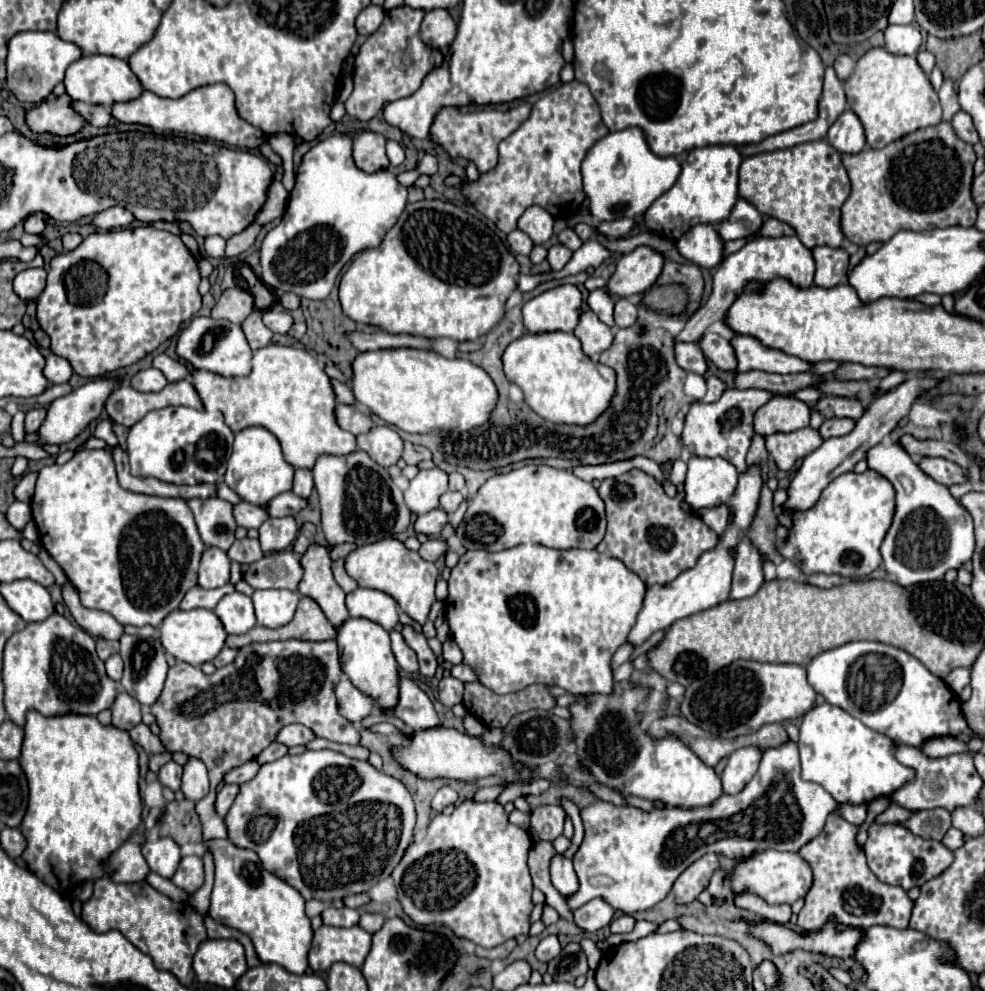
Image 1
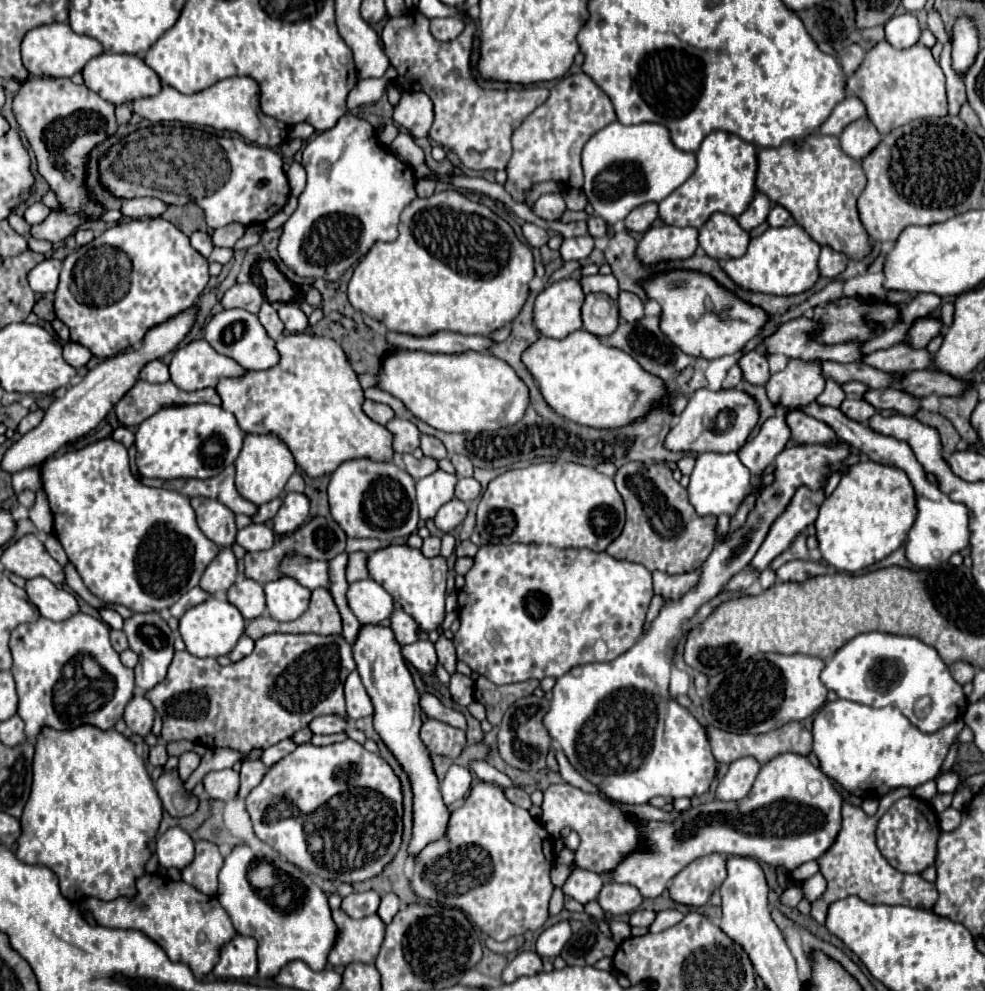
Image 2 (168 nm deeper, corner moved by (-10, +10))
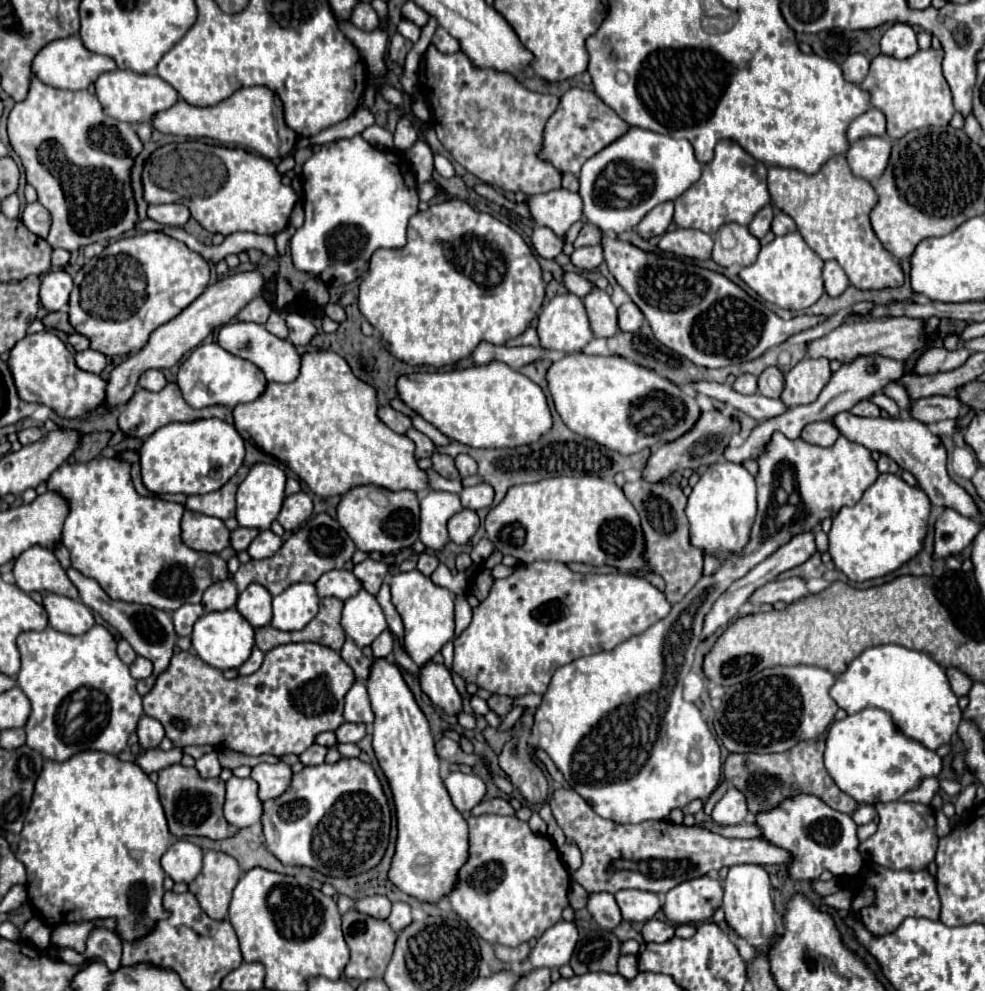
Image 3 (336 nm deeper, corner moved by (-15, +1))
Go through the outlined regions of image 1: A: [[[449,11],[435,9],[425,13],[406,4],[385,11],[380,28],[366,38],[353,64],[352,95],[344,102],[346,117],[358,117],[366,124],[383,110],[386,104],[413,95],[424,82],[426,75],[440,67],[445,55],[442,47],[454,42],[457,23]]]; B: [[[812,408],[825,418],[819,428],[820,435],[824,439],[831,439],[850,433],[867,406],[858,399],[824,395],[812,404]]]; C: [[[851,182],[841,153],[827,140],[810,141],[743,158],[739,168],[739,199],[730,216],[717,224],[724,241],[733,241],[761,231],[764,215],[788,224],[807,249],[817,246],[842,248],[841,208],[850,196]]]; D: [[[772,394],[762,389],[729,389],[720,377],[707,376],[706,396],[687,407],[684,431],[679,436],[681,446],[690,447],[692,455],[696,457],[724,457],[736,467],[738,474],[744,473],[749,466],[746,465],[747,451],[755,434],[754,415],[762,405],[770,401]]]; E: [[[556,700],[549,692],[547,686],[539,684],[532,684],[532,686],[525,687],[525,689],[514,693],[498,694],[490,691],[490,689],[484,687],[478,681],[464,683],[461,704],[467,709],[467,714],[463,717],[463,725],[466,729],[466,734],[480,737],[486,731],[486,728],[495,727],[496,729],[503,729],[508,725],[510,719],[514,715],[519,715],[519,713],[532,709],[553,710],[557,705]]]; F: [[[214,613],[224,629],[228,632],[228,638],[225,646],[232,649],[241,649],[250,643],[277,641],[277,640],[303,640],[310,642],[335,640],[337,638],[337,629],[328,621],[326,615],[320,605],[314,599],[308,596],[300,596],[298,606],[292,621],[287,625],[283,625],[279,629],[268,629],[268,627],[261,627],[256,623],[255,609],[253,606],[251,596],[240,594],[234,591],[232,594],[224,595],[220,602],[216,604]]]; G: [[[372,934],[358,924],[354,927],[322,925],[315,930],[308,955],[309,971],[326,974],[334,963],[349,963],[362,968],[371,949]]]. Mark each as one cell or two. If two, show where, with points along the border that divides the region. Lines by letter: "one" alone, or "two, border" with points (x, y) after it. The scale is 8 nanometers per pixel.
A: two, border (425, 13), (419, 28), (420, 37), (427, 44), (438, 50)
B: two, border (825, 418), (839, 416), (855, 420)
C: two, border (739, 198), (747, 200), (763, 216)
D: two, border (727, 388), (713, 402), (700, 401)
E: two, border (467, 713), (473, 714), (486, 727)
F: two, border (256, 624), (241, 634), (228, 634)
G: one

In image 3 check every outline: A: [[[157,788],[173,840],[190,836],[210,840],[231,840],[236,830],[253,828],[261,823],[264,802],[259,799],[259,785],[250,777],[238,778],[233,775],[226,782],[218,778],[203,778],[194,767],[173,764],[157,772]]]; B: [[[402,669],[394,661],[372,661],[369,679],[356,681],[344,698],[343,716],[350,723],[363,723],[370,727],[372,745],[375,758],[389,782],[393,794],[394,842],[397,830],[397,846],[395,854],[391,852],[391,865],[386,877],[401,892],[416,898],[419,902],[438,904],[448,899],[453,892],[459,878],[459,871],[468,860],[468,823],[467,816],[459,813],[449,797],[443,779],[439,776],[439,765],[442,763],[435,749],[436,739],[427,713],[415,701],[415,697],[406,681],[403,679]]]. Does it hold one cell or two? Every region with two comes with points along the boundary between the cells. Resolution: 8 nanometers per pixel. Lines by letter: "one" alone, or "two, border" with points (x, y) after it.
A: two, border (226, 782), (223, 816), (235, 830)
B: two, border (365, 682), (373, 714), (373, 721), (370, 727)

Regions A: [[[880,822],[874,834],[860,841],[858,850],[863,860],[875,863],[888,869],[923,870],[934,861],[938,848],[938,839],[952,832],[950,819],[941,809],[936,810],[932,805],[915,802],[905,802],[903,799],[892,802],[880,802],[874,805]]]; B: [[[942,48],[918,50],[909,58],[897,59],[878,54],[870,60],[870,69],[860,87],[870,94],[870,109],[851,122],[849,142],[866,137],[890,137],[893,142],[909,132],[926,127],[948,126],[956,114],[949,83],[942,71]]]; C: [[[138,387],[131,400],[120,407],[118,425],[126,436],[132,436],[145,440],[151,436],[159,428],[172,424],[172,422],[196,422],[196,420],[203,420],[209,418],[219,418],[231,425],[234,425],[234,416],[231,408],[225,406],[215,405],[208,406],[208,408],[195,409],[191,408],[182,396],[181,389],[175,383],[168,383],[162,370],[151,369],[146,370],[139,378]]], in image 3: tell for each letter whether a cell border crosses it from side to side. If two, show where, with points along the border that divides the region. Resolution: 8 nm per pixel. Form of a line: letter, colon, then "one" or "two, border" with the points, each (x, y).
A: two, border (936, 811), (935, 832), (938, 838)
B: two, border (870, 107), (876, 107), (884, 115), (886, 135)
C: two, border (168, 383), (157, 391), (139, 388)

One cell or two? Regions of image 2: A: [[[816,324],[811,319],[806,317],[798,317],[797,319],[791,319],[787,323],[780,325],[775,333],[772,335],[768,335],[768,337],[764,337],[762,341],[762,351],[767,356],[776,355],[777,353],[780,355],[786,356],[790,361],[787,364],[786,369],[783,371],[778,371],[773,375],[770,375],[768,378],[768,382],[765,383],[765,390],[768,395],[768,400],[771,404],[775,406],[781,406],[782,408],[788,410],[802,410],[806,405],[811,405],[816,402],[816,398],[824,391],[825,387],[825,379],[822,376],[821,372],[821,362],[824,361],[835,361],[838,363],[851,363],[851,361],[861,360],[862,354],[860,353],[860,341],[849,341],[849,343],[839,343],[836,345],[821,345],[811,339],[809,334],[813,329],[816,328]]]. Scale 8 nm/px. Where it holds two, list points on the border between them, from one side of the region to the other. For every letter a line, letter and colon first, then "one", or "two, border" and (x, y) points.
A: two, border (790, 360), (818, 360), (820, 362)

